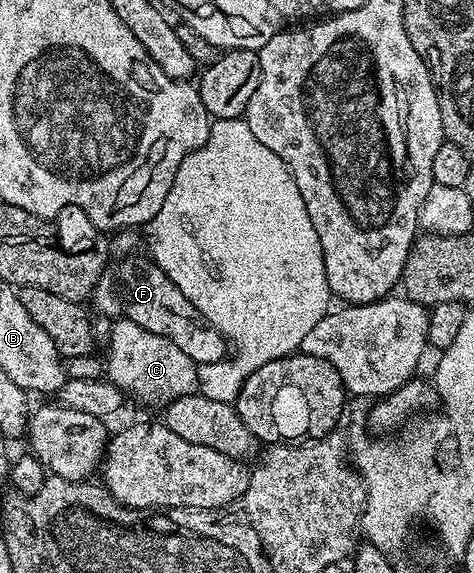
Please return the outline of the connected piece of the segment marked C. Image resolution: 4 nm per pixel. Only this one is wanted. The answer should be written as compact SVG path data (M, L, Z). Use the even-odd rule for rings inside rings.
M125 318L113 321L111 326L112 331L108 334L106 378L107 381L113 382L119 390L123 390L129 399L137 398L138 401L145 402L148 406L163 408L182 396L197 393L197 363L192 362L190 356L186 356L186 352L182 352L182 348L178 348L178 344L174 344L169 338L163 338L154 332L146 332L146 328Z

